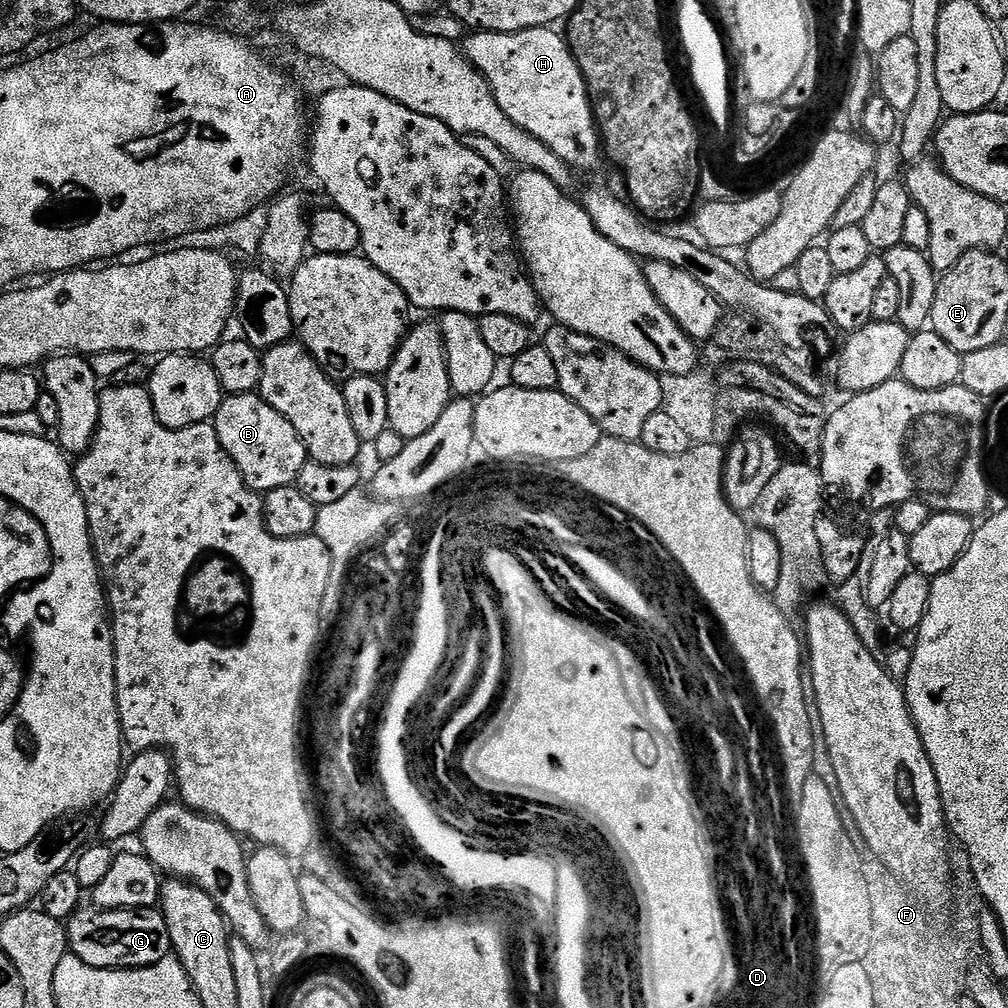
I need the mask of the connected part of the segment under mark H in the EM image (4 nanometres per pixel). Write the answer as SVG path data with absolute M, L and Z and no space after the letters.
M551 27L527 28L521 32L482 32L473 31L463 41L462 48L468 60L488 79L490 90L502 106L506 118L522 130L526 130L539 140L545 149L549 148L558 159L572 168L592 172L602 160L602 141L592 115L592 104L588 101L588 88L580 73L578 62L568 48L568 41Z

